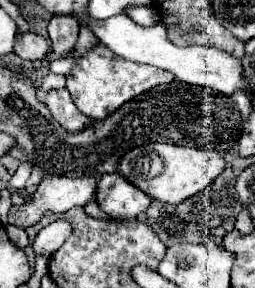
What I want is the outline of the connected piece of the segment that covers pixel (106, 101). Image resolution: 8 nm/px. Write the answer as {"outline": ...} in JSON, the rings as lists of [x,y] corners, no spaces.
{"outline":[[[96,44],[80,58],[74,52],[72,52],[72,56],[74,56],[76,64],[70,70],[70,74],[66,76],[66,80],[68,80],[66,88],[72,94],[78,110],[82,114],[90,114],[92,120],[104,120],[108,114],[118,110],[124,102],[132,100],[134,96],[138,96],[154,86],[168,84],[174,80],[174,76],[170,72],[160,70],[150,64],[138,64],[138,62],[124,60],[118,54],[114,54],[112,50],[108,50],[108,46],[104,46],[104,44]]]}

